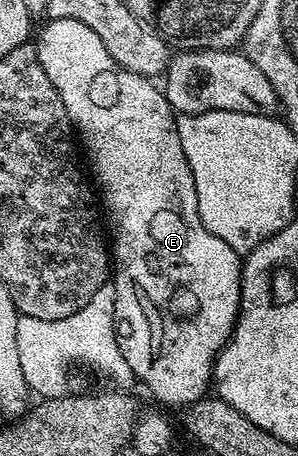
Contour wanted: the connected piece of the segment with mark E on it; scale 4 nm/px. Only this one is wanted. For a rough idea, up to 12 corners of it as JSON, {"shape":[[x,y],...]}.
{"shape":[[74,18],[35,37],[92,159],[116,341],[205,399],[241,253],[202,226],[177,113]]}

